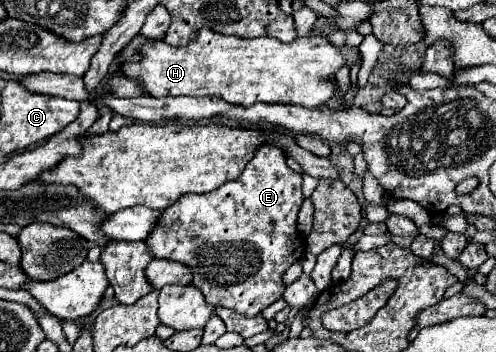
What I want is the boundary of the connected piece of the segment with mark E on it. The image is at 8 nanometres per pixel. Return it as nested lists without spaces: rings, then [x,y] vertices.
[[[262,145],[262,147],[256,151],[256,155],[252,157],[252,161],[248,161],[244,173],[242,173],[236,181],[228,181],[224,187],[218,187],[218,189],[214,189],[214,191],[210,191],[210,193],[204,193],[204,195],[184,195],[178,203],[174,203],[172,207],[168,207],[168,209],[162,213],[162,219],[160,219],[158,227],[154,229],[154,233],[146,239],[146,243],[148,243],[150,251],[154,253],[154,257],[186,263],[186,265],[190,267],[190,271],[192,271],[192,275],[194,275],[192,285],[198,287],[198,289],[204,293],[204,297],[206,297],[206,301],[208,301],[210,305],[214,305],[214,307],[228,307],[228,309],[234,309],[234,311],[244,313],[244,315],[248,315],[248,317],[254,317],[254,315],[262,313],[262,309],[266,309],[268,305],[272,305],[274,301],[278,301],[278,299],[282,297],[282,293],[284,293],[284,289],[286,289],[284,283],[282,283],[282,275],[284,275],[286,269],[288,269],[294,261],[298,261],[298,259],[302,257],[302,253],[304,253],[304,235],[298,233],[298,229],[296,229],[296,215],[298,215],[298,209],[300,209],[302,201],[304,201],[304,195],[302,195],[302,175],[294,173],[294,171],[286,165],[286,155],[284,155],[284,151],[282,151],[280,147],[276,147],[276,145]]]

